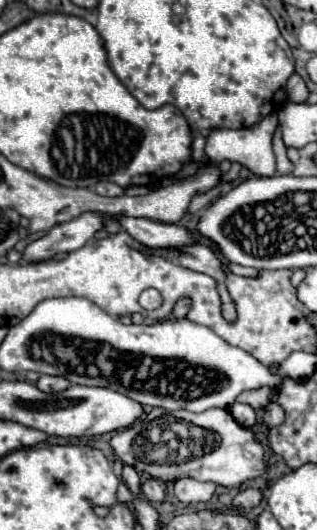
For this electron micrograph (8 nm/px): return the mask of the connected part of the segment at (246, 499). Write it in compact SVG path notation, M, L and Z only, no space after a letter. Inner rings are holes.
M249 487L249 489L243 489L237 493L237 497L233 499L233 505L237 509L253 509L253 507L261 505L261 501L263 501L263 493L255 487Z

